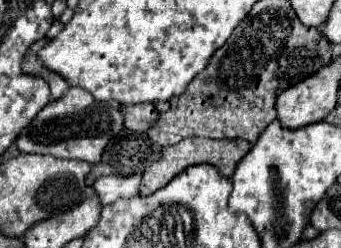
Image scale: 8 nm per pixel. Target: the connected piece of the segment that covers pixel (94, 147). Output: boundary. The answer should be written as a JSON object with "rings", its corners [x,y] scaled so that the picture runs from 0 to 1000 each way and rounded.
{"rings":[[[208,351],[173,407],[150,407],[50,560],[62,617],[126,617],[179,641],[243,641],[290,657],[314,577],[361,528],[361,456],[326,415],[290,415],[238,351]]]}

